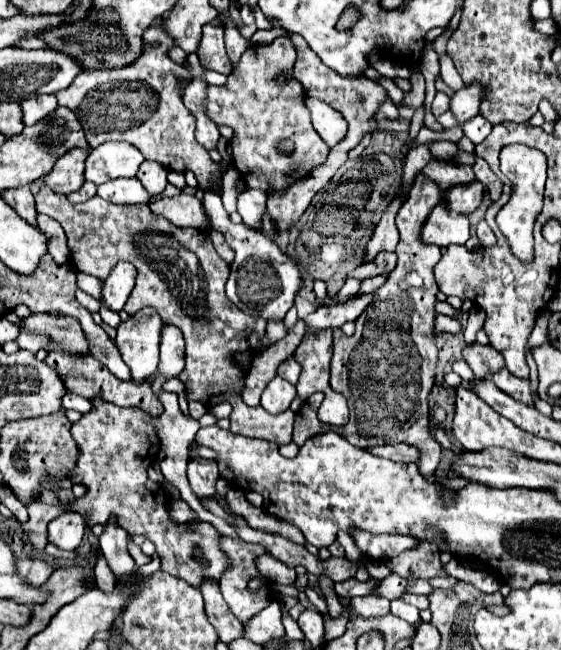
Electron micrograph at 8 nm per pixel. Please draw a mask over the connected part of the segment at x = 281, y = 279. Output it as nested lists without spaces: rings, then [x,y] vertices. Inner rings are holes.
[[[205,193],[203,207],[211,229],[223,233],[227,245],[235,251],[231,275],[227,281],[227,297],[231,303],[235,303],[239,309],[259,309],[259,315],[265,319],[284,319],[285,313],[293,305],[295,293],[301,287],[301,273],[295,261],[281,253],[277,243],[267,235],[247,227],[245,223],[233,223],[217,193]]]

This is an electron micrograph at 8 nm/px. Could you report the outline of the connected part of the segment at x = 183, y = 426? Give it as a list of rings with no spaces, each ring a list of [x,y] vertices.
[[[159,377],[159,379],[155,379],[155,383],[152,383],[152,390],[159,395],[159,400],[165,407],[165,411],[163,411],[163,415],[161,417],[157,417],[157,433],[159,433],[159,439],[161,439],[161,447],[163,447],[163,451],[165,451],[165,459],[161,461],[161,471],[163,471],[163,475],[165,475],[165,479],[169,481],[169,483],[173,483],[179,491],[181,491],[181,497],[195,509],[195,512],[198,515],[198,518],[202,521],[211,523],[214,527],[217,527],[223,535],[229,535],[229,537],[239,537],[237,535],[237,531],[225,521],[225,519],[221,519],[213,515],[211,512],[207,511],[204,507],[201,507],[201,503],[197,501],[197,495],[191,491],[191,487],[189,487],[189,481],[187,481],[187,475],[185,475],[185,467],[187,467],[187,459],[189,459],[189,443],[195,439],[195,433],[199,431],[199,421],[197,419],[193,419],[193,417],[181,417],[179,415],[179,403],[177,394],[167,392],[163,389],[163,379]]]

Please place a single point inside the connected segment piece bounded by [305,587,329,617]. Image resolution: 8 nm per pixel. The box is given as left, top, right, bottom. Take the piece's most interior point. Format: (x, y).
(313, 597)

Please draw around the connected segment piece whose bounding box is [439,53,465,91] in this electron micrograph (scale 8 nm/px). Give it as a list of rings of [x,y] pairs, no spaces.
[[[441,55],[439,57],[441,59],[441,77],[443,77],[443,81],[451,87],[451,89],[461,89],[465,83],[461,81],[461,77],[459,77],[459,73],[457,73],[457,69],[455,69],[455,65],[453,65],[453,59],[449,57],[449,55]]]

